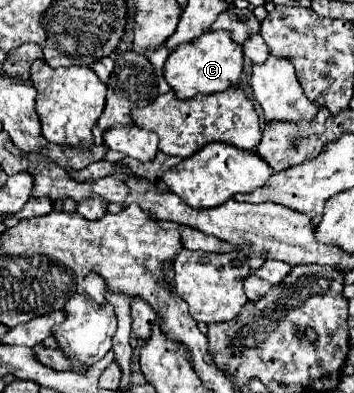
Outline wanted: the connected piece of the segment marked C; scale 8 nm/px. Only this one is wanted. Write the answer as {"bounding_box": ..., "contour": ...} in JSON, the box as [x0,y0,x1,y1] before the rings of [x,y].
{"bounding_box":[163,31,243,99],"contour":[[[207,31],[191,43],[175,47],[165,65],[163,77],[177,99],[191,99],[197,93],[217,93],[237,85],[243,71],[243,51],[227,31]]]}

